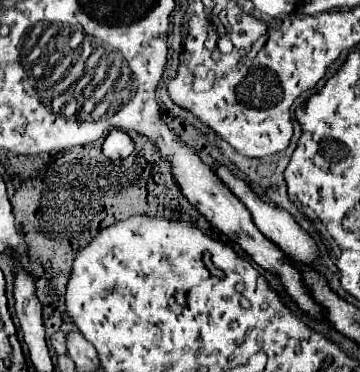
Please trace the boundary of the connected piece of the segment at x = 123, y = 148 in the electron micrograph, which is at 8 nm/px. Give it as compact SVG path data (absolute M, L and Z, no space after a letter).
M113 129L103 141L103 155L107 159L125 159L133 153L133 149L131 137L119 129Z

